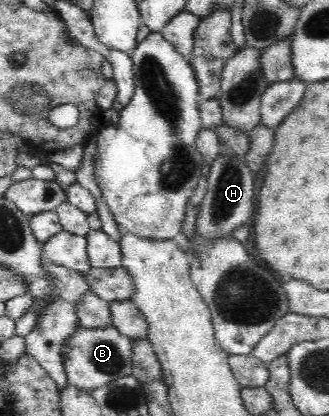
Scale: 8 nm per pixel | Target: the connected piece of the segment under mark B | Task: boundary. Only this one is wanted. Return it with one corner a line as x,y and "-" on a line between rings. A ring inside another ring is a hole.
113,324
98,329
77,326
62,343
61,357
68,381
90,393
95,387
104,385
117,377
132,374
134,369
133,341
120,333

